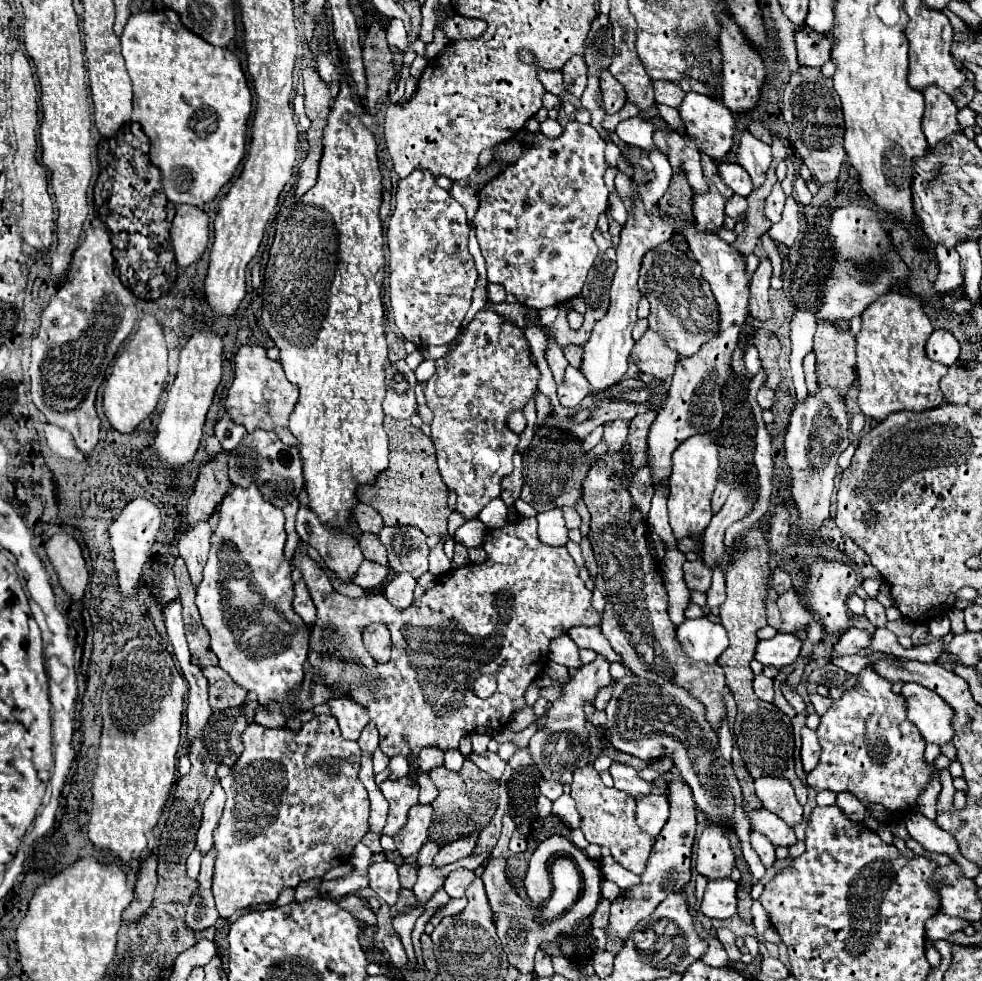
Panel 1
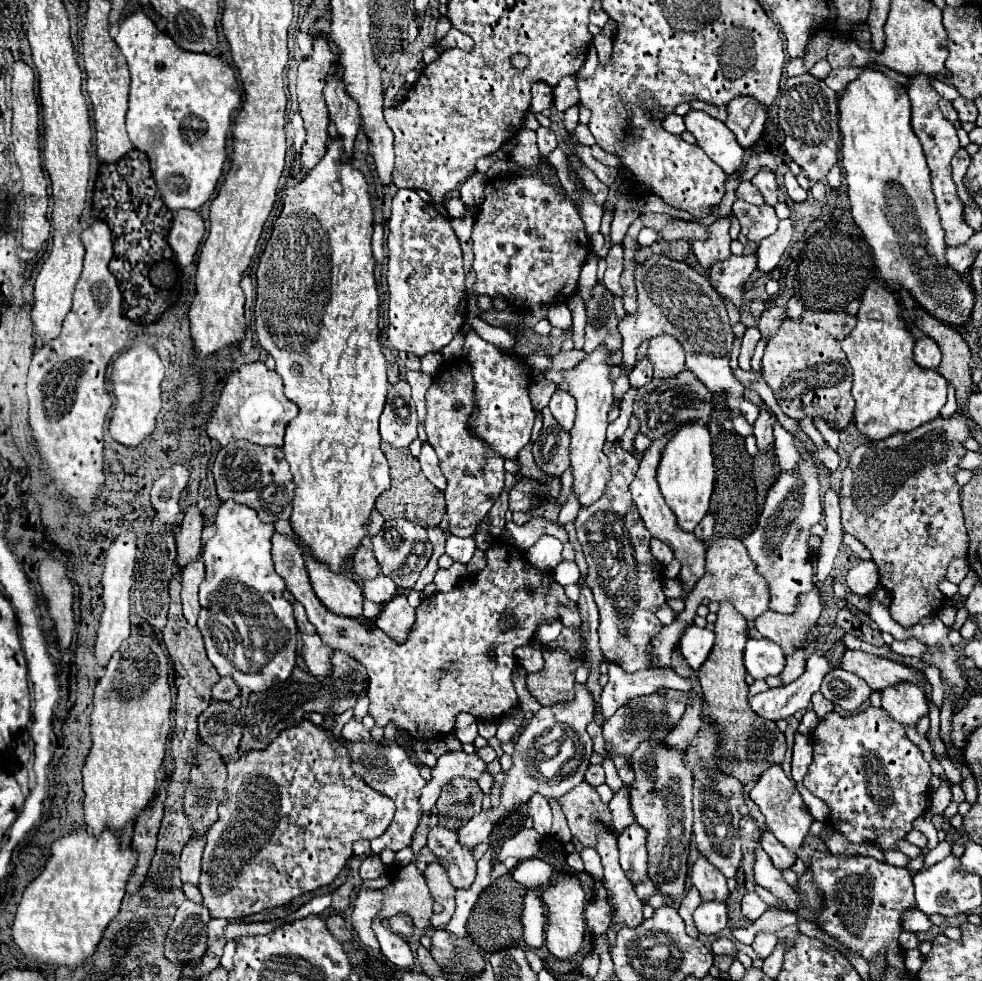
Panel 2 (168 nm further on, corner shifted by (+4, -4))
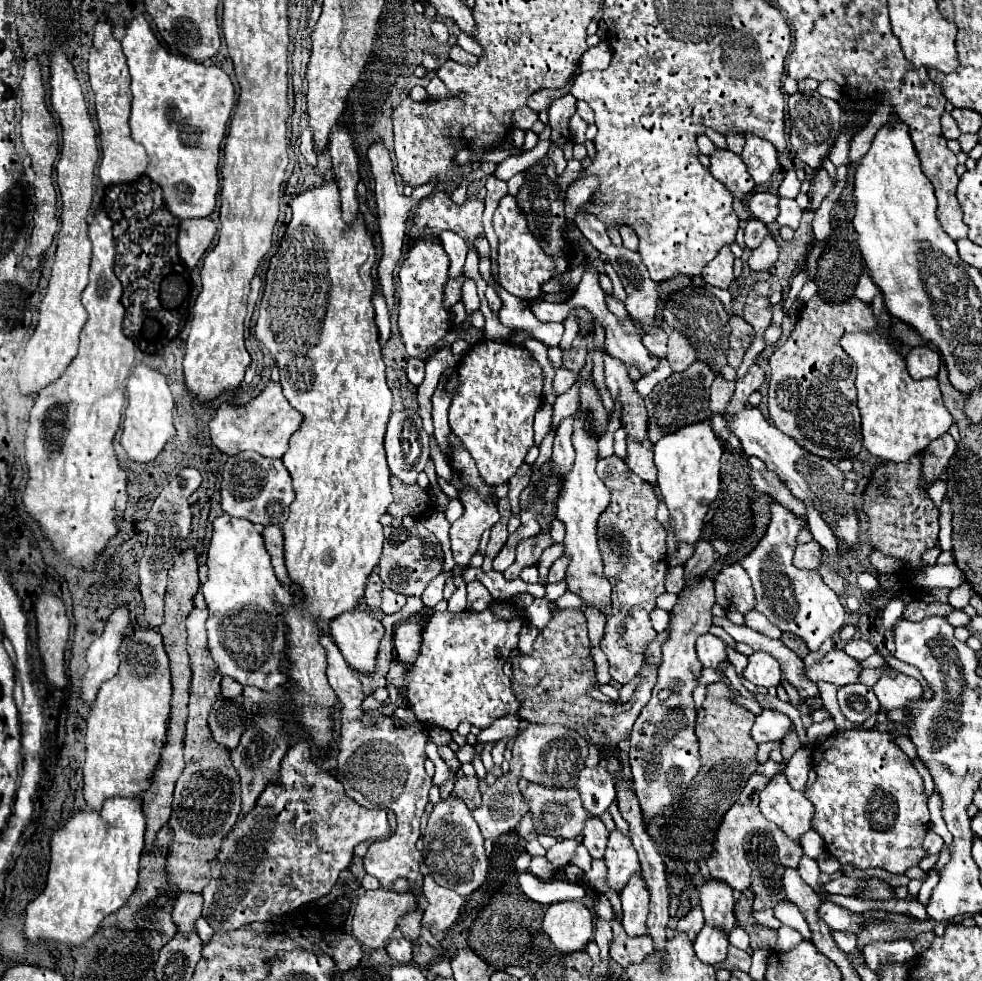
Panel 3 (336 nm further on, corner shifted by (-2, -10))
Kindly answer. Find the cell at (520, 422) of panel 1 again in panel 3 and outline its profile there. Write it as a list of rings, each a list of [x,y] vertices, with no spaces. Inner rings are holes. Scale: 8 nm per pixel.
[[[494,340],[474,344],[460,360],[456,372],[460,386],[448,410],[450,428],[476,460],[486,484],[498,486],[508,482],[534,444],[532,426],[534,414],[542,406],[544,372],[526,348],[514,348],[508,342]]]

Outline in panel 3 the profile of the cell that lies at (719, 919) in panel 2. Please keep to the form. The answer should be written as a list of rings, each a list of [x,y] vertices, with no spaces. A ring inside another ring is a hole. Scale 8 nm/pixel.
[[[706,924],[694,940],[696,956],[706,964],[722,962],[726,958],[726,948],[728,948],[728,934],[720,930],[720,926]]]

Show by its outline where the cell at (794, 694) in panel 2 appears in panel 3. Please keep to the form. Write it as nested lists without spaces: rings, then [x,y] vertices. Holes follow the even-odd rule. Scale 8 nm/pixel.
[[[764,708],[762,714],[756,716],[756,722],[752,726],[752,738],[758,744],[770,740],[782,740],[790,728],[792,728],[792,720],[786,714]]]

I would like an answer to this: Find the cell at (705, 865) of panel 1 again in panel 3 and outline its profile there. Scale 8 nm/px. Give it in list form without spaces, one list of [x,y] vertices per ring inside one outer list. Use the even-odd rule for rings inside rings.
[[[708,878],[704,884],[700,884],[700,906],[704,910],[706,924],[712,926],[722,926],[724,930],[734,928],[734,896],[730,884],[718,880],[718,878]]]

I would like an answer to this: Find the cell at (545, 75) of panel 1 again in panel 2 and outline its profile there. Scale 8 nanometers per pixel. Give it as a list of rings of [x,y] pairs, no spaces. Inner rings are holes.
[[[544,82],[532,84],[532,102],[530,112],[542,112],[552,106],[552,88]]]

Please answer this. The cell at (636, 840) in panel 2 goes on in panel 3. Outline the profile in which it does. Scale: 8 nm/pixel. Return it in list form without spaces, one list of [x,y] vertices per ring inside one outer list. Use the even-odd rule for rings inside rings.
[[[634,874],[628,884],[620,892],[622,912],[624,912],[624,930],[630,936],[638,936],[646,932],[646,916],[648,916],[648,890],[644,886],[642,874]]]

